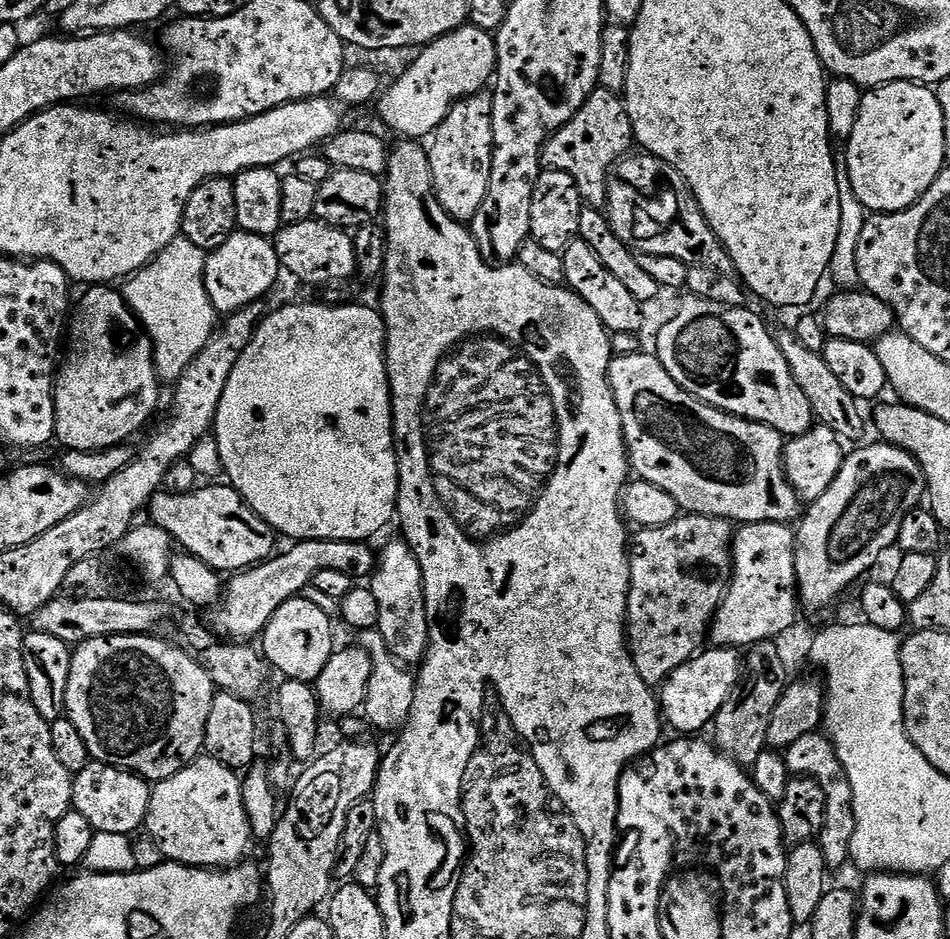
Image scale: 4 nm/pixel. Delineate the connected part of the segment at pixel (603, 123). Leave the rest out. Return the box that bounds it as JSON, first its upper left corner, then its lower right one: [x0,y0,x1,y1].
[540,87,634,206]

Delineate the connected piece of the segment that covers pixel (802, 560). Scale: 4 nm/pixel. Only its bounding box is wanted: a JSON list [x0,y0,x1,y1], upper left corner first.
[794,443,928,612]

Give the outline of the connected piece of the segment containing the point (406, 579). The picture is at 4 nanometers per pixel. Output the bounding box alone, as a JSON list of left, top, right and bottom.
[370,538,428,666]

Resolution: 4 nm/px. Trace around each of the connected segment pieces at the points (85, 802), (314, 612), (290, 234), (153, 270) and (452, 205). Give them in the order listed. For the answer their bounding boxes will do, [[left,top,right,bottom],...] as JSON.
[[72,762,152,834],[260,596,336,684],[274,218,357,284],[123,238,218,382],[426,90,494,222]]

